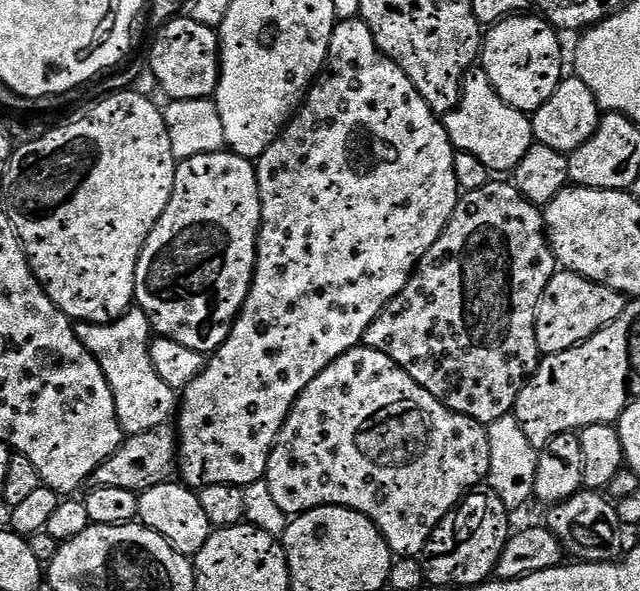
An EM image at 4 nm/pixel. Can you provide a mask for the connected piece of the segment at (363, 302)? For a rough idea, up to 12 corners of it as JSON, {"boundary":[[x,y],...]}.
{"boundary":[[361,17],[256,159],[254,279],[177,473],[250,488],[460,197]]}

